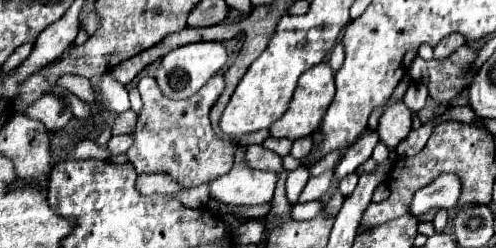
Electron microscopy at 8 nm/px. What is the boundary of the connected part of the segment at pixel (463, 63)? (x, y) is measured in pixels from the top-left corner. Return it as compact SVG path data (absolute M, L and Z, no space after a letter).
M464 45L444 61L436 61L436 59L424 61L416 57L408 75L414 81L424 83L434 101L448 107L450 101L470 85L476 73L472 69L474 59L476 59L476 51Z

